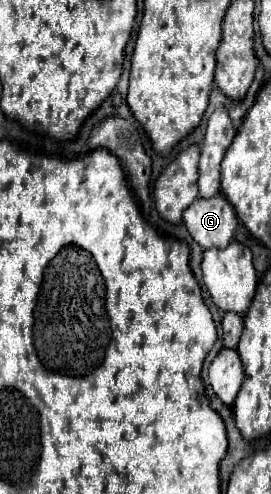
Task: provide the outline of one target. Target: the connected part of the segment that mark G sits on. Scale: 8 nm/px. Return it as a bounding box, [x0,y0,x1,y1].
[182,194,238,248]

